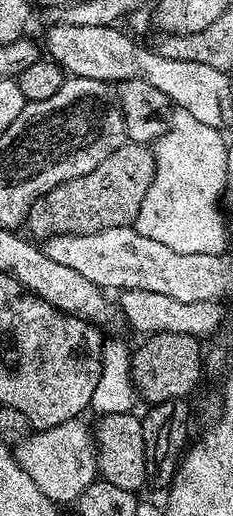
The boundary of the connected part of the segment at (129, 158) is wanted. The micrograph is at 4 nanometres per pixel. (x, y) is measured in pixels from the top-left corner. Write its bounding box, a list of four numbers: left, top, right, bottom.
[28,142,156,242]

